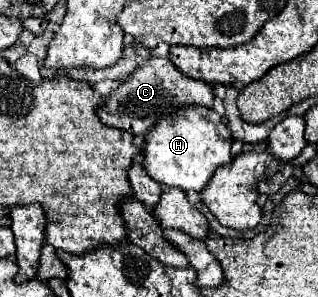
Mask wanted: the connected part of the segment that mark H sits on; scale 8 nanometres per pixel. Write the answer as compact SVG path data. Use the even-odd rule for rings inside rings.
M181 106L177 112L161 118L145 134L143 168L161 186L177 186L181 190L203 190L213 172L231 162L231 132L215 110L205 106Z

